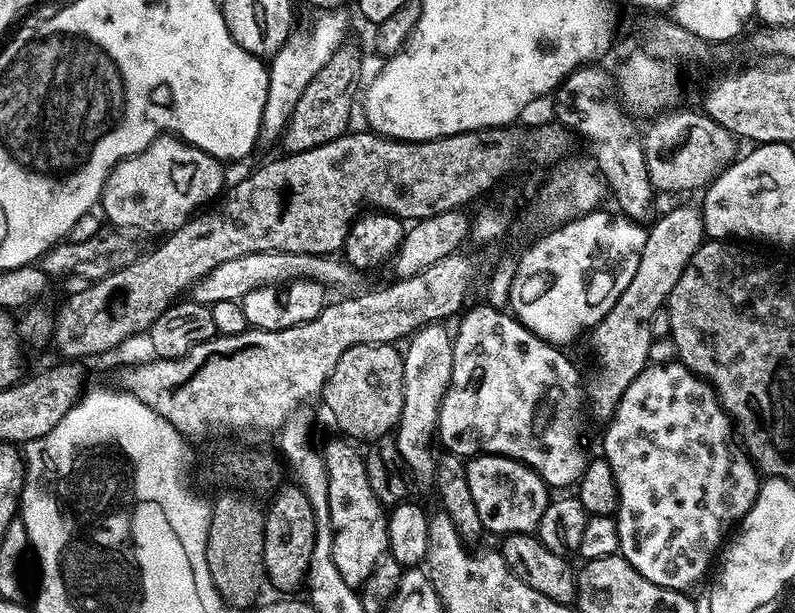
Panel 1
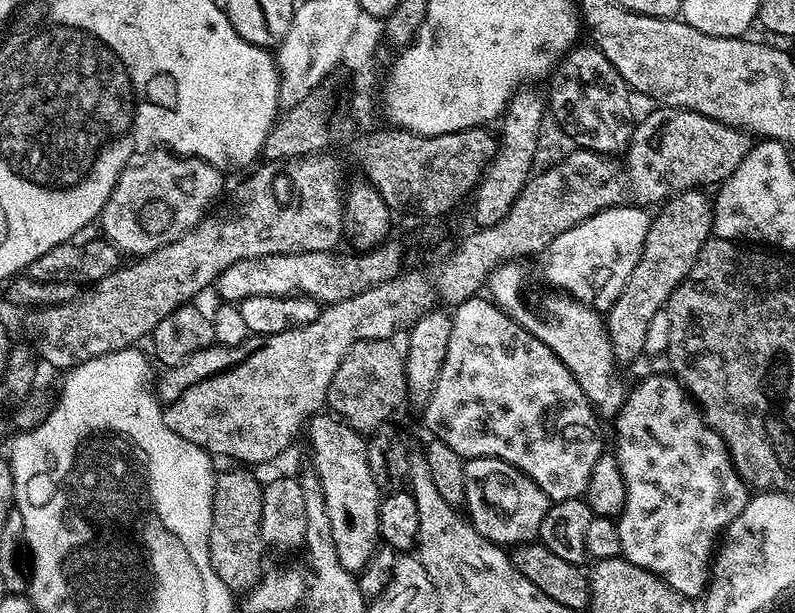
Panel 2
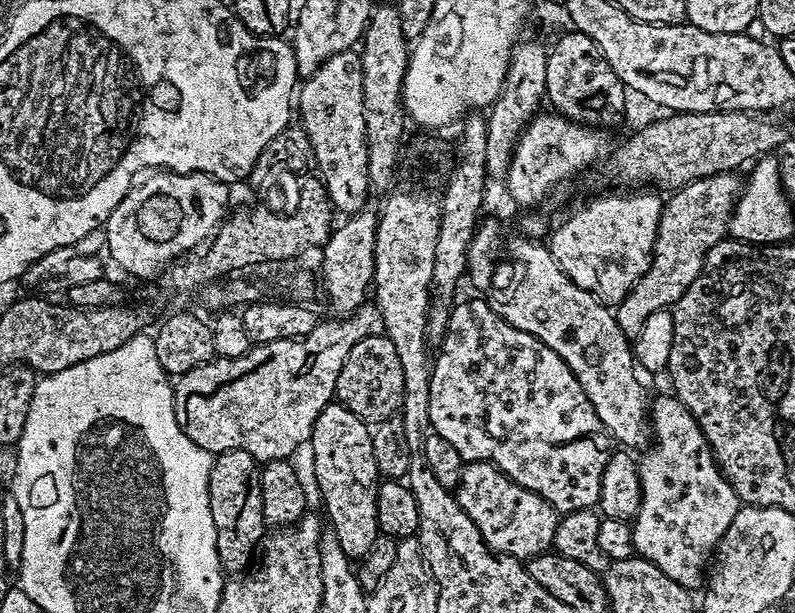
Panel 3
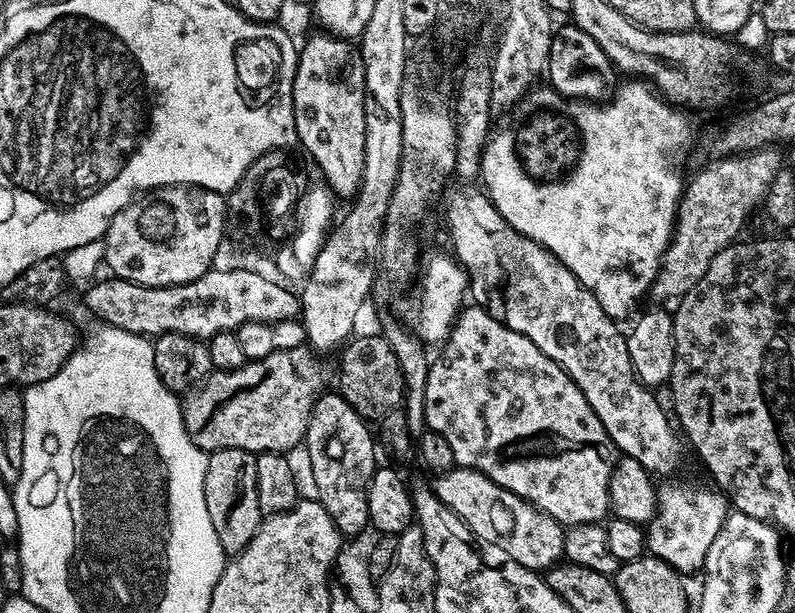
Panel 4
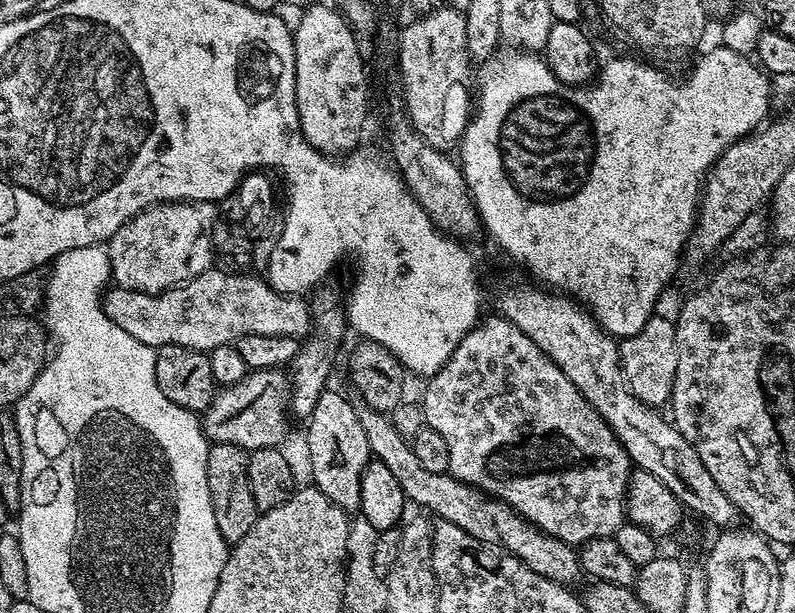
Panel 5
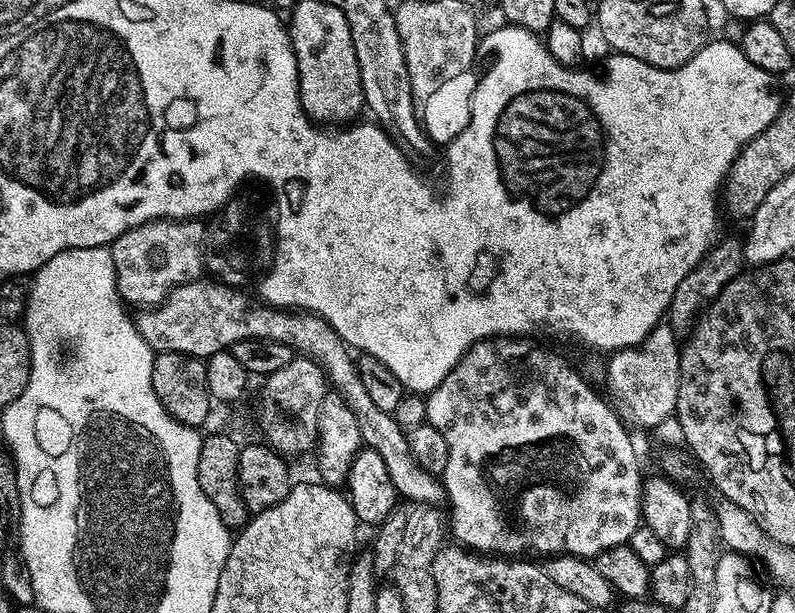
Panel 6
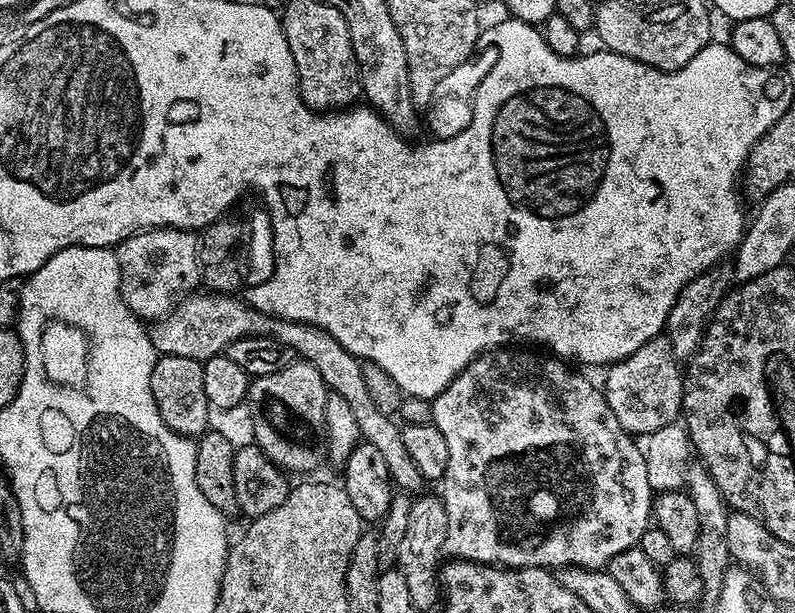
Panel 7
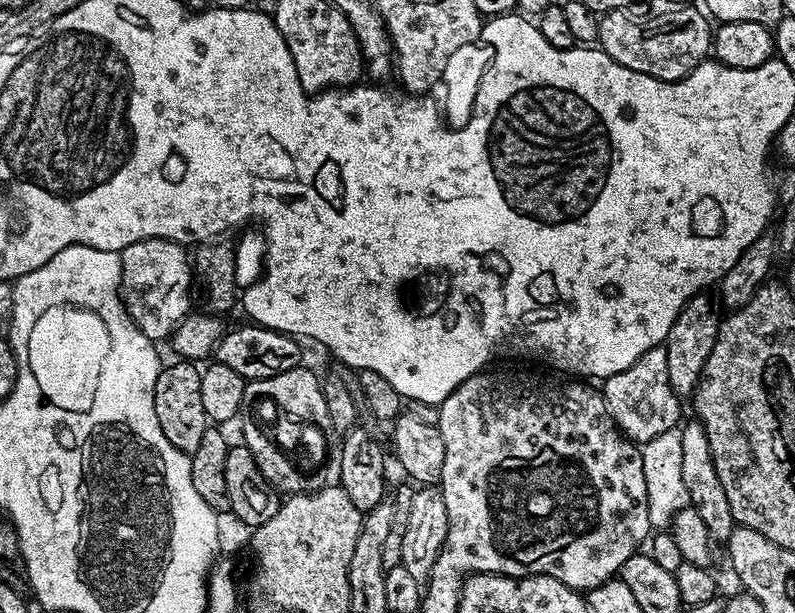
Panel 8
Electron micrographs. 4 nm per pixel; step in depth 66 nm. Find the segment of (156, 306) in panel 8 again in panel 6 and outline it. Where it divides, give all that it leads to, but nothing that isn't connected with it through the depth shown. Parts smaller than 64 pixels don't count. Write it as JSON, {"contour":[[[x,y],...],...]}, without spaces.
{"contour":[[[196,218],[150,220],[113,240],[110,247],[116,271],[116,288],[120,292],[121,301],[128,306],[163,304],[175,288],[197,279],[205,267],[205,231],[205,225]]]}

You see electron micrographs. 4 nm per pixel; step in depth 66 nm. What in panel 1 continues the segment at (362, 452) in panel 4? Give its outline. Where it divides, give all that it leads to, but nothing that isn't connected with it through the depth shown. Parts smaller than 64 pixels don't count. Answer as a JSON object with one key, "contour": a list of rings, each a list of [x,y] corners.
{"contour":[[[351,439],[332,440],[322,448],[326,474],[329,475],[330,518],[333,522],[334,564],[344,582],[359,589],[370,578],[374,566],[388,550],[388,518],[385,505],[370,490],[361,449]]]}

